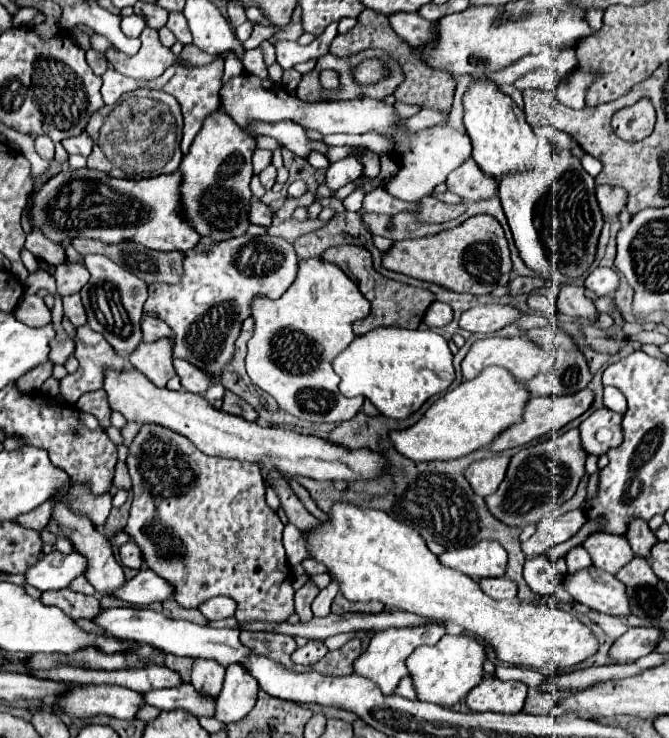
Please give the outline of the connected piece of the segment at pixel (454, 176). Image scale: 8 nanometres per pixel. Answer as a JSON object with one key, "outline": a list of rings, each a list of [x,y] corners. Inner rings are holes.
{"outline":[[[473,159],[465,161],[461,167],[447,175],[447,189],[459,195],[463,201],[479,201],[497,195],[497,185],[487,177]]]}

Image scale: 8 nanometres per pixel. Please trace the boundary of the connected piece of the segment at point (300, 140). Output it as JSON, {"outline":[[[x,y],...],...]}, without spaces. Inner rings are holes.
{"outline":[[[283,121],[279,125],[263,125],[263,123],[255,123],[253,125],[255,131],[275,137],[283,147],[287,147],[293,155],[307,159],[313,151],[319,151],[321,155],[327,157],[327,145],[323,145],[321,141],[313,141],[307,137],[307,133],[303,129],[299,129],[299,125],[295,125],[293,121]]]}

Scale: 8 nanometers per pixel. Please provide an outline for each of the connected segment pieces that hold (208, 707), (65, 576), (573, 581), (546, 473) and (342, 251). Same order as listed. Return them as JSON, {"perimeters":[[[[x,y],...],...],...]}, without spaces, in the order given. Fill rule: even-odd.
{"perimeters":[[[[189,683],[143,693],[143,699],[147,705],[153,705],[161,711],[185,709],[189,713],[195,713],[197,717],[213,717],[215,711],[215,701],[211,701],[211,697],[199,697],[199,693],[195,693],[195,689],[191,689]]],[[[53,551],[25,571],[25,585],[31,585],[39,591],[65,589],[75,577],[83,575],[83,569],[87,569],[87,561],[83,561],[79,553],[63,555]]],[[[583,569],[573,575],[565,575],[563,589],[581,605],[587,605],[593,611],[625,617],[631,615],[629,599],[625,593],[625,585],[611,577],[611,573],[603,573],[601,569]]],[[[569,429],[555,439],[521,449],[511,457],[505,481],[493,495],[485,497],[489,513],[509,527],[523,529],[527,523],[537,525],[547,513],[555,511],[575,495],[575,489],[585,475],[585,459],[587,455],[579,445],[577,429]]],[[[339,245],[339,247],[331,247],[321,255],[321,261],[329,261],[335,263],[337,267],[341,267],[345,271],[345,275],[359,287],[359,291],[363,293],[363,297],[371,303],[371,317],[365,317],[363,321],[355,321],[353,331],[355,335],[365,335],[371,329],[377,327],[401,327],[401,329],[417,329],[419,323],[423,321],[423,315],[427,311],[427,307],[433,303],[433,293],[421,287],[411,287],[405,283],[397,283],[391,279],[385,279],[383,275],[379,275],[373,265],[371,265],[371,255],[367,249],[359,249],[357,245]]]]}

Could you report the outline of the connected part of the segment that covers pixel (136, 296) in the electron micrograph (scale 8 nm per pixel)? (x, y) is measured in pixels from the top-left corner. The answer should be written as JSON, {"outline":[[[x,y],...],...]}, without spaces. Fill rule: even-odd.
{"outline":[[[87,255],[85,267],[91,273],[89,283],[81,289],[81,299],[83,299],[83,305],[87,309],[87,325],[93,331],[105,335],[105,339],[111,343],[111,347],[119,355],[131,355],[137,349],[137,345],[143,341],[141,317],[143,317],[143,303],[147,301],[145,281],[135,277],[133,273],[127,273],[125,269],[121,269],[119,265],[115,265],[111,259],[107,259],[103,255]],[[97,289],[105,289],[107,303],[111,309],[107,313],[109,313],[109,317],[117,317],[117,321],[97,321],[97,317],[107,317],[107,313],[99,311],[99,307],[97,307]]]}

